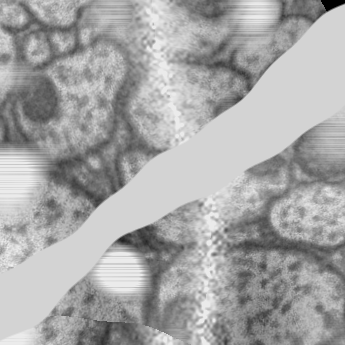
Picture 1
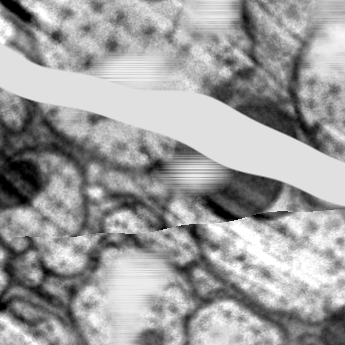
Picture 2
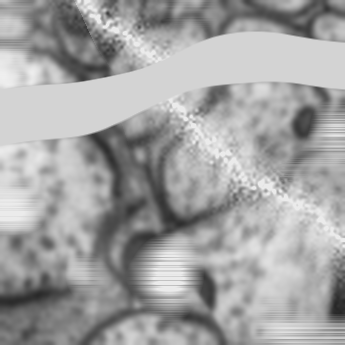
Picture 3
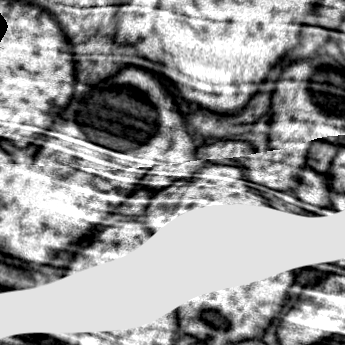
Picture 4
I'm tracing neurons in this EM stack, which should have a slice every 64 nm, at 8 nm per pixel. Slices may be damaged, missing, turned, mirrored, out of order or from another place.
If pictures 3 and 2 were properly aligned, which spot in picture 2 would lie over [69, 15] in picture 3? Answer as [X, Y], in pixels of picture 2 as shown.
[19, 168]

